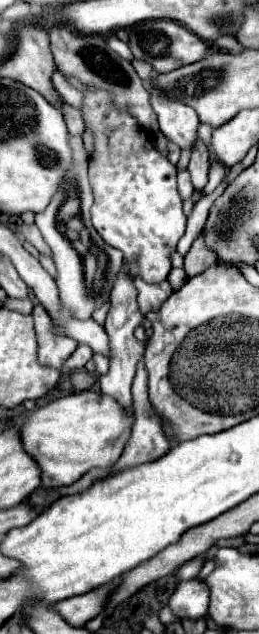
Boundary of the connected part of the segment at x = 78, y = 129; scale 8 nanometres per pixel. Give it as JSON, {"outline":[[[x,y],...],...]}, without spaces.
{"outline":[[[66,107],[66,111],[64,111],[66,115],[64,115],[64,119],[66,119],[66,125],[68,125],[68,131],[72,133],[72,135],[82,135],[82,131],[84,131],[84,121],[82,121],[82,113],[78,111],[78,109],[74,109],[74,107]]]}

